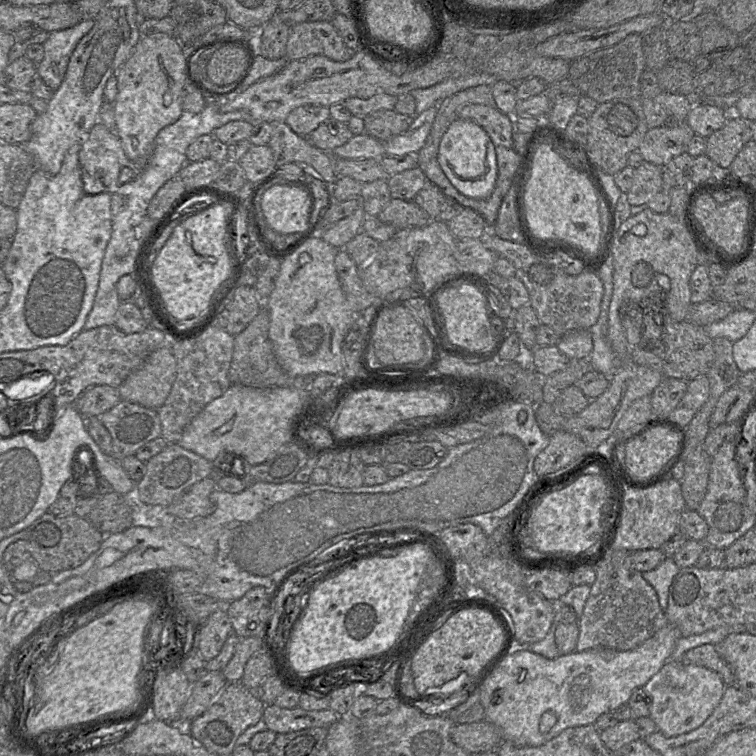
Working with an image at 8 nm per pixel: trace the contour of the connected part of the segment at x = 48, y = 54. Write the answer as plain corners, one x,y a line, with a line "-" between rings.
94,19
82,20
73,27
49,33
42,44
44,57
37,64
37,76
56,91
65,76
69,59
79,42
94,25

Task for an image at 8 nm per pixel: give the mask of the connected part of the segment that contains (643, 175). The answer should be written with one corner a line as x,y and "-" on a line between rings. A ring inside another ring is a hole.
644,161
634,169
633,184
627,193
631,206
647,204
665,189
661,167

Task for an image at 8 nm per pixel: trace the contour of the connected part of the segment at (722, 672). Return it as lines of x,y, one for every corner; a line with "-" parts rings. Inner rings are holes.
702,644
692,648
682,656
681,660
712,669
721,676
726,686
735,685
733,671
713,644

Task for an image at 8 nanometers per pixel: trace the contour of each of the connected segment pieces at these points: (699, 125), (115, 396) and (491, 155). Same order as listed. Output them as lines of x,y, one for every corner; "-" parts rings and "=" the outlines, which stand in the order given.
695,102
686,117
686,122
696,135
708,138
721,129
729,118
729,113
710,103
=
100,384
86,389
74,406
83,417
98,417
121,400
118,387
=
457,117
449,125
439,144
438,162
452,185
463,195
487,199
493,193
498,173
495,145
475,121

